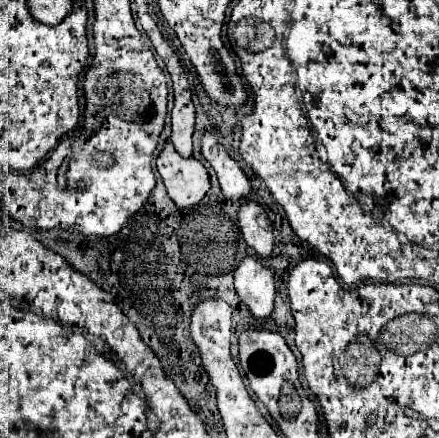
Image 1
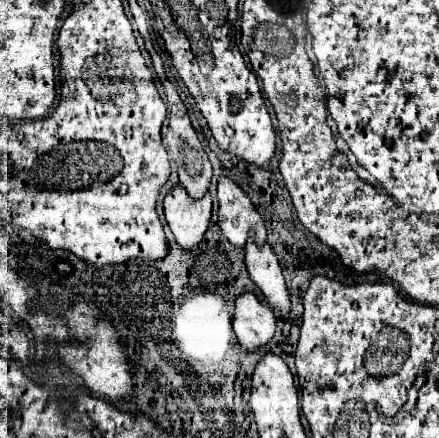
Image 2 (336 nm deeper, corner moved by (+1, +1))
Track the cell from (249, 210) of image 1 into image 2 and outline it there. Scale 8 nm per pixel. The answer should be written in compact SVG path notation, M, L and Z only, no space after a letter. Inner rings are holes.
M254 240L246 244L246 268L252 282L260 288L272 308L280 308L284 316L290 312L290 294L282 276L282 268L270 244L256 246Z

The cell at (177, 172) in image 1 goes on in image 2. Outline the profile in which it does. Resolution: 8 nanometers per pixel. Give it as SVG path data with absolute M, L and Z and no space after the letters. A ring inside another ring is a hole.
M176 186L166 194L164 216L176 242L184 250L192 252L202 242L204 232L208 230L210 224L210 210L212 210L210 196L204 196L200 202L188 200L188 192L184 192L182 186Z

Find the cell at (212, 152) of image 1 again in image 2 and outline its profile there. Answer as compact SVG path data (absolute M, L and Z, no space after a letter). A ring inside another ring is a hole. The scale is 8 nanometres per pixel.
M226 176L218 182L218 204L218 226L232 246L244 248L250 232L254 232L254 242L258 246L266 244L266 228L260 214L248 196Z

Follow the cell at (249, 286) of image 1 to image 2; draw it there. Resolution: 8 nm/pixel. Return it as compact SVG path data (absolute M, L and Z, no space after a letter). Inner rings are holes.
M252 292L242 294L236 300L234 334L244 352L258 352L264 348L276 330L276 318L272 308L258 300Z

